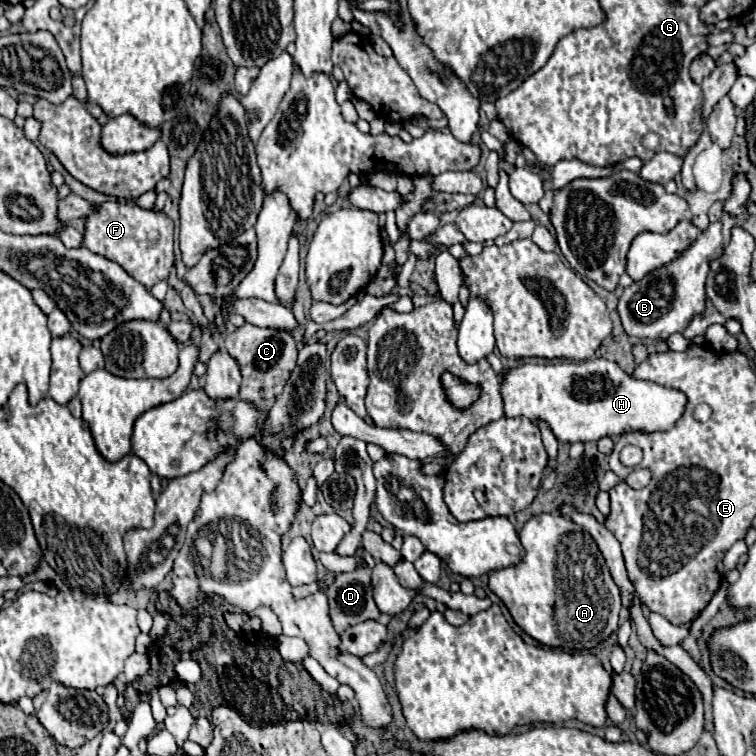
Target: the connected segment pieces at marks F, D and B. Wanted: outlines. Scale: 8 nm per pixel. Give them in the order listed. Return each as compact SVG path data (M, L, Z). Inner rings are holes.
M104 202L94 204L96 214L86 222L84 246L104 256L116 264L120 264L134 280L152 288L156 282L166 280L172 266L174 266L174 252L172 252L172 234L174 222L170 216L158 210L146 210L138 204L120 204L120 202Z
M368 566L338 574L326 588L326 596L330 602L330 618L338 634L356 622L364 622L368 618L376 620L380 616L380 610L372 600Z
M734 174L732 178L732 192L730 198L724 200L724 210L718 222L710 224L708 230L700 232L698 238L670 264L656 268L654 272L646 274L642 280L630 284L624 288L620 300L618 300L618 314L622 318L622 326L630 336L638 338L654 338L654 340L666 340L674 332L684 332L684 328L690 324L690 320L704 312L704 284L706 276L710 272L710 262L720 258L724 254L724 248L730 242L732 228L740 226L750 218L750 212L746 208L750 200L750 180L746 174Z

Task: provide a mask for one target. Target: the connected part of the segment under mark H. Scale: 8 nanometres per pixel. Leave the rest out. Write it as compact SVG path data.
M592 358L582 362L558 362L558 364L520 364L502 374L500 396L504 402L504 416L526 416L532 424L546 422L560 442L590 442L604 436L620 436L632 430L668 430L682 416L686 406L686 396L678 390L658 386L654 382L644 382L628 376L616 362L606 358Z

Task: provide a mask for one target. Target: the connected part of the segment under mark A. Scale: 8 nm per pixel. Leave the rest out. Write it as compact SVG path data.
M542 512L532 516L518 536L524 546L524 558L516 566L490 572L488 582L490 590L510 610L514 622L528 636L552 648L590 650L608 638L618 628L622 602L620 590L616 582L612 582L608 566L592 536L584 534L582 526L576 526L560 512Z

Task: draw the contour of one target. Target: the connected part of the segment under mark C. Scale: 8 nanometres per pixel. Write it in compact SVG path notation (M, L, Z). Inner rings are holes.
M248 322L230 332L224 340L224 346L230 352L230 356L240 364L242 370L240 398L248 402L260 402L264 398L276 398L278 394L282 394L284 384L288 382L298 360L298 342L294 340L292 332L260 328Z

